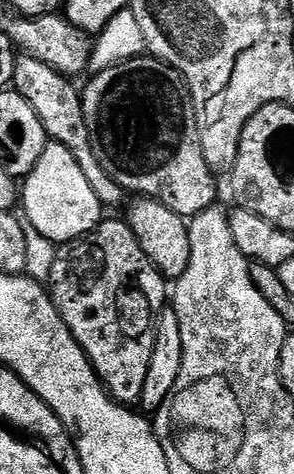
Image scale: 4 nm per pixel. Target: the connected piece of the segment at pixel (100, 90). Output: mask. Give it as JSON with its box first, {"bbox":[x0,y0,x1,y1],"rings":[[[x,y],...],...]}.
{"bbox":[81,54,217,218],"rings":[[[144,54],[123,64],[114,64],[90,78],[87,89],[84,87],[81,92],[85,122],[89,126],[89,138],[97,154],[97,162],[101,162],[105,174],[109,174],[124,193],[155,200],[184,218],[212,207],[216,203],[217,176],[205,162],[199,131],[195,129],[195,103],[191,101],[183,75],[164,60]]]}

